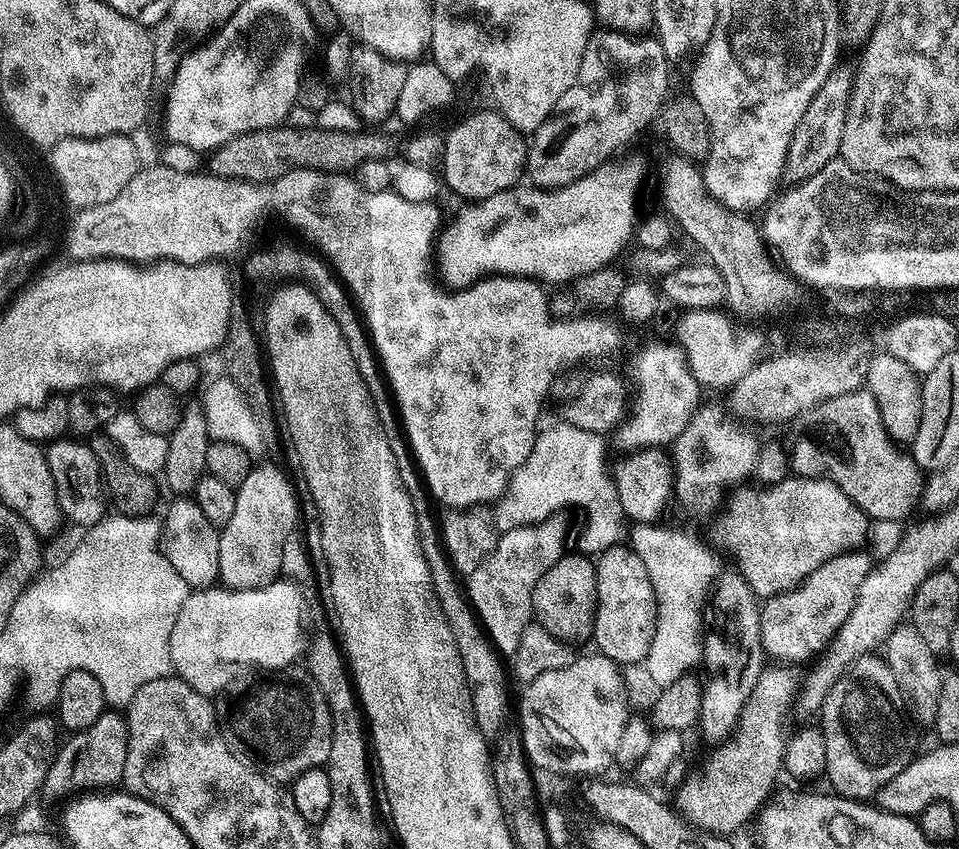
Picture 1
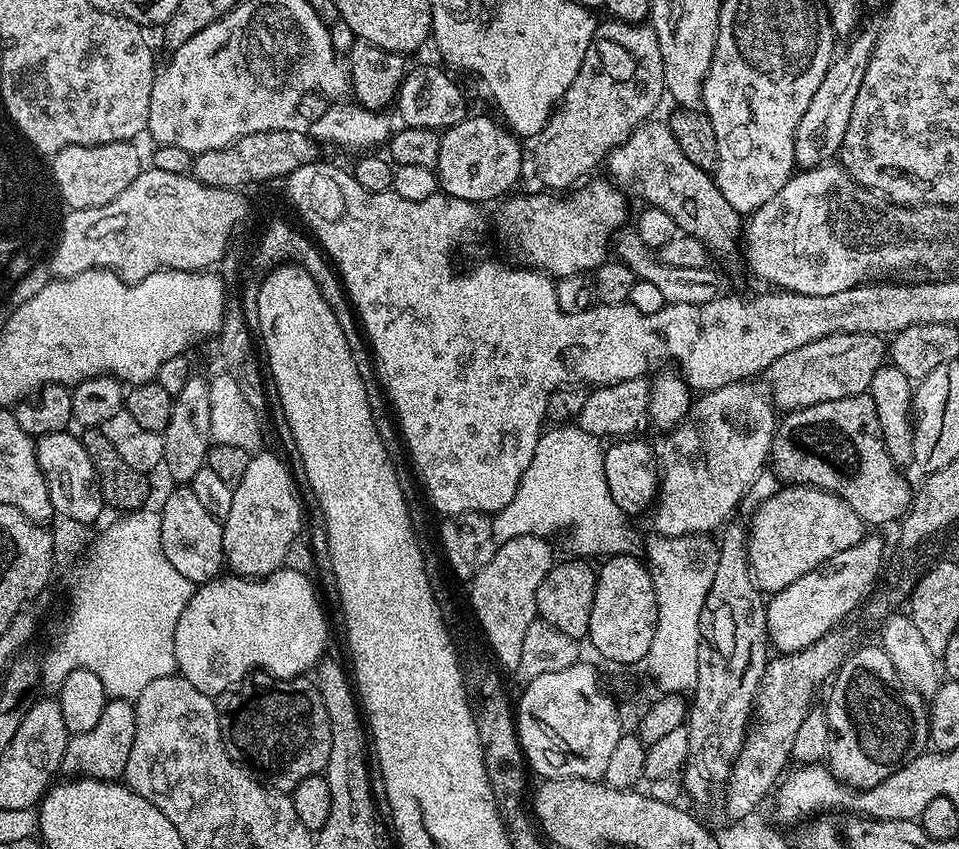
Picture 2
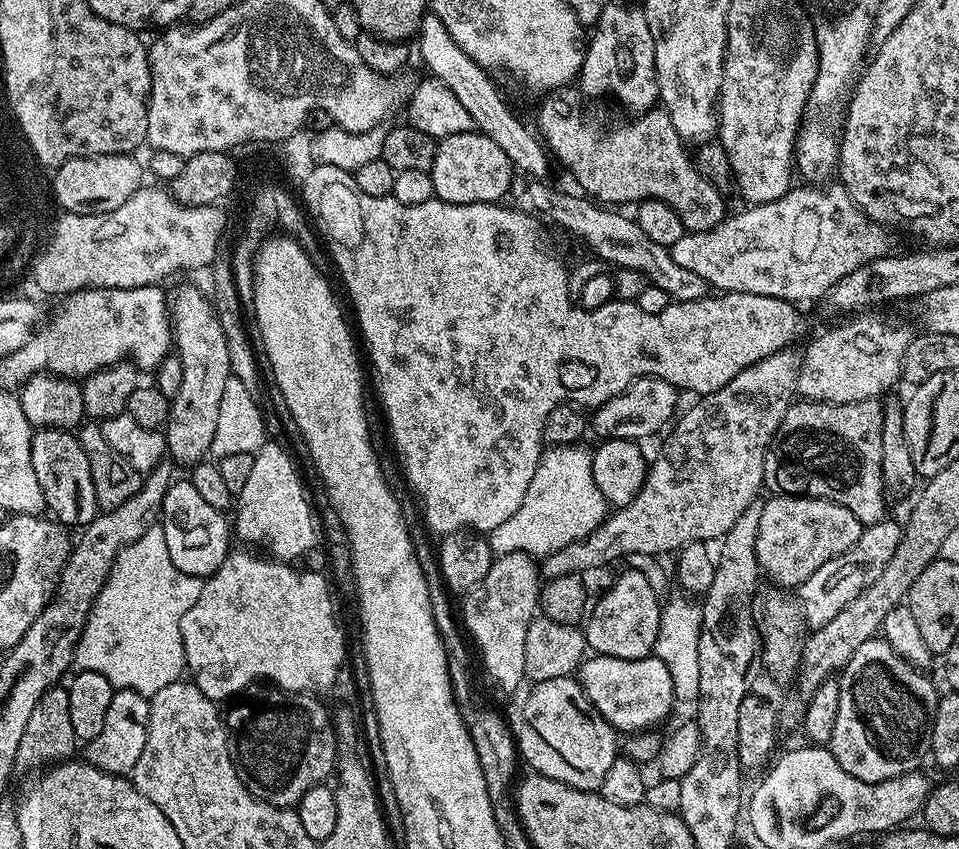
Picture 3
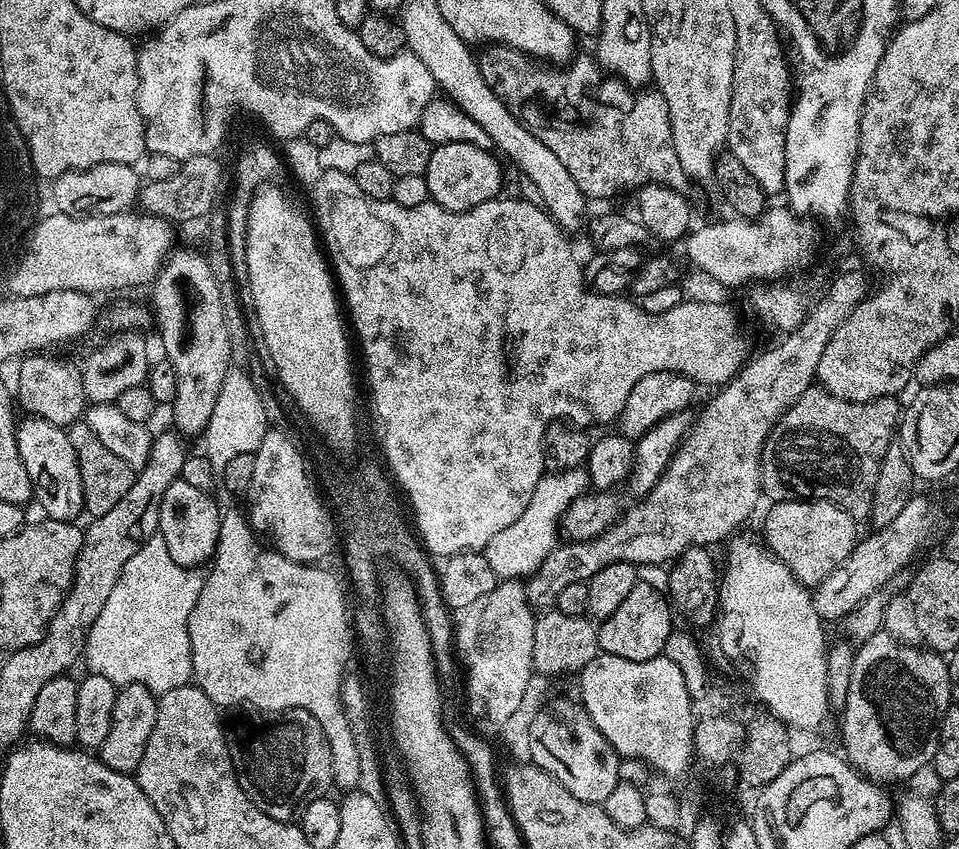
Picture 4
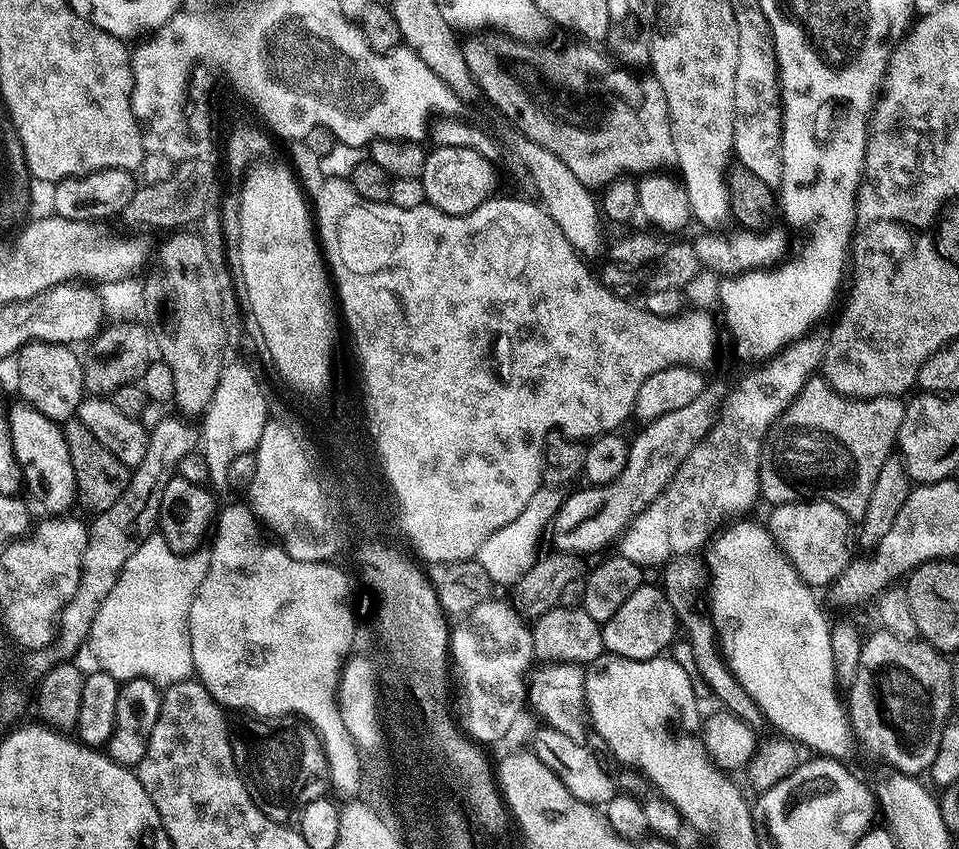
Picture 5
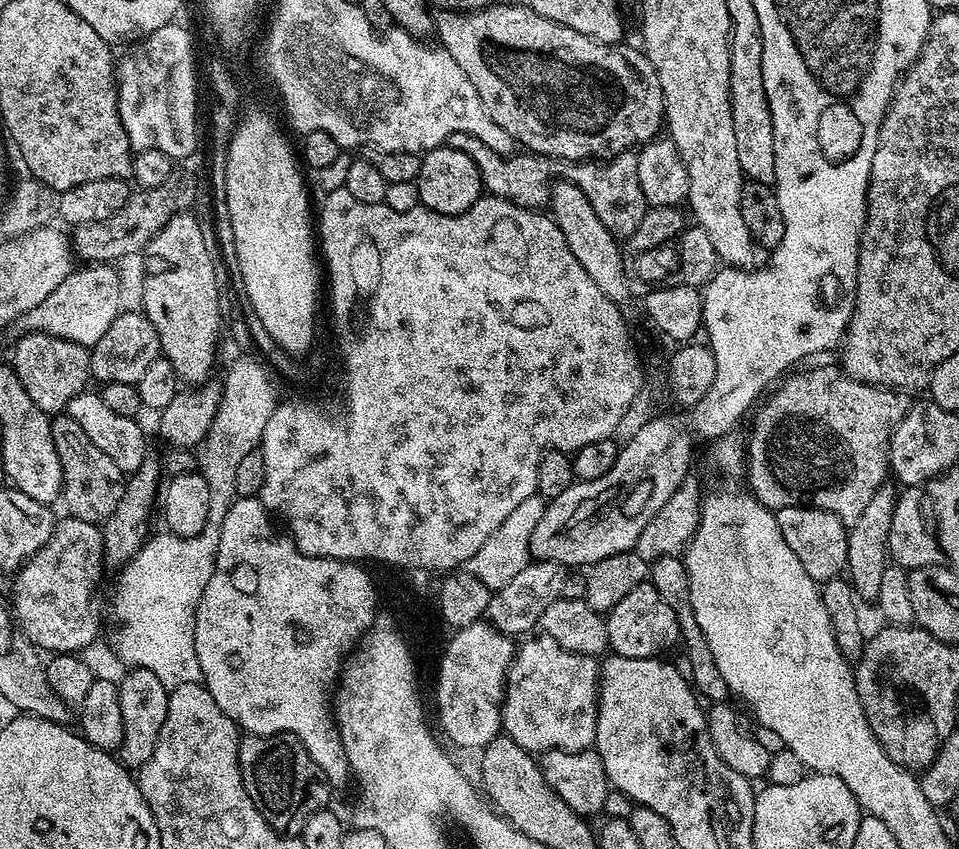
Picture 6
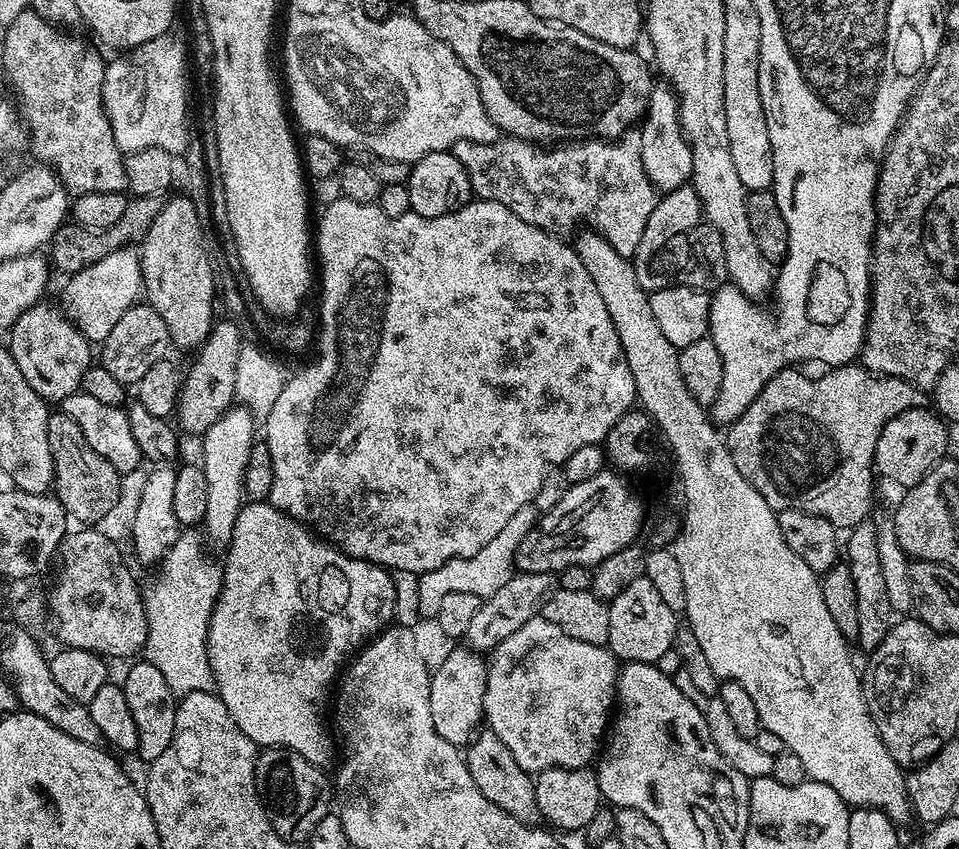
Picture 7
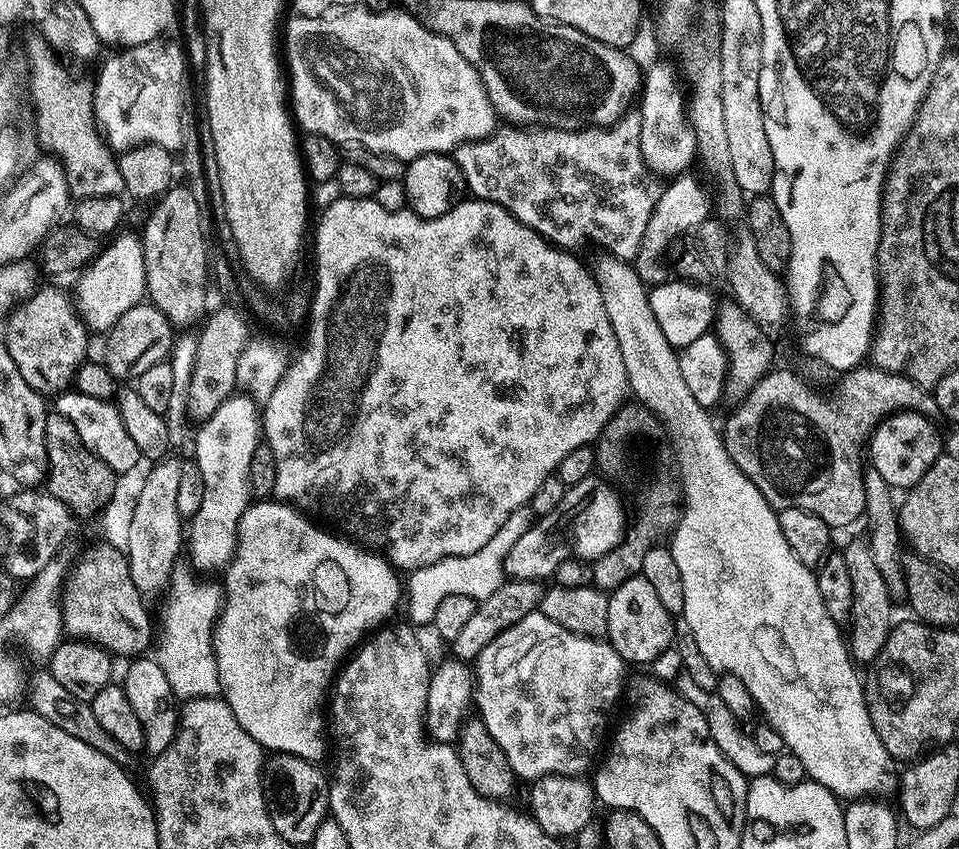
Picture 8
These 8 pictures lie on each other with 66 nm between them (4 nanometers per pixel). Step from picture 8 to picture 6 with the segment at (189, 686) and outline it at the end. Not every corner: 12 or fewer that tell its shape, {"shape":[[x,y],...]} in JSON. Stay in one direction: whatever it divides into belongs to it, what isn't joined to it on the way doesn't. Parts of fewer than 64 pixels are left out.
{"shape":[[222,528],[167,530],[123,565],[116,652],[201,683],[196,611]]}

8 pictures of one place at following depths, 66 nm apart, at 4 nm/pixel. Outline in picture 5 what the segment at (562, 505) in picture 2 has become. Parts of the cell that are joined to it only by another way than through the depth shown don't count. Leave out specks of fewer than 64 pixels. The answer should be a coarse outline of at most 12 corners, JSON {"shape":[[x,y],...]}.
{"shape":[[541,486],[526,510],[482,542],[493,585],[515,586],[536,564],[561,493]]}

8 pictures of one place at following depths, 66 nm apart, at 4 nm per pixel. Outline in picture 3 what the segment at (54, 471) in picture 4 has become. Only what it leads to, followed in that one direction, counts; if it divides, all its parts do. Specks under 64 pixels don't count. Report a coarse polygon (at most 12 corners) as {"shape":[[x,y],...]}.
{"shape":[[41,428],[30,458],[47,511],[80,530],[98,509],[79,435]]}

